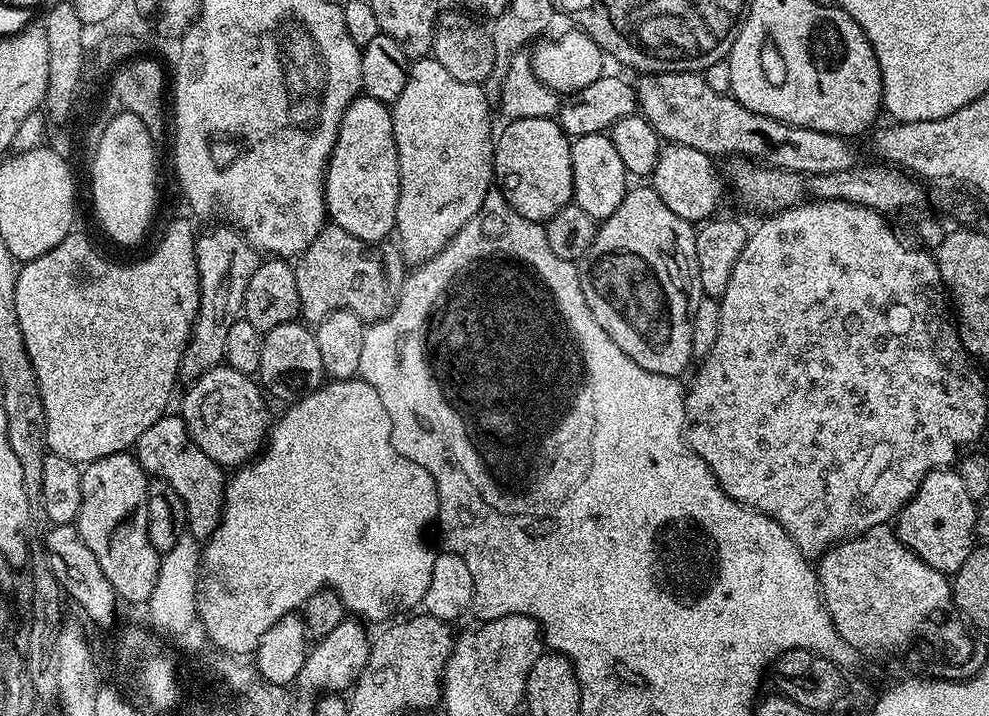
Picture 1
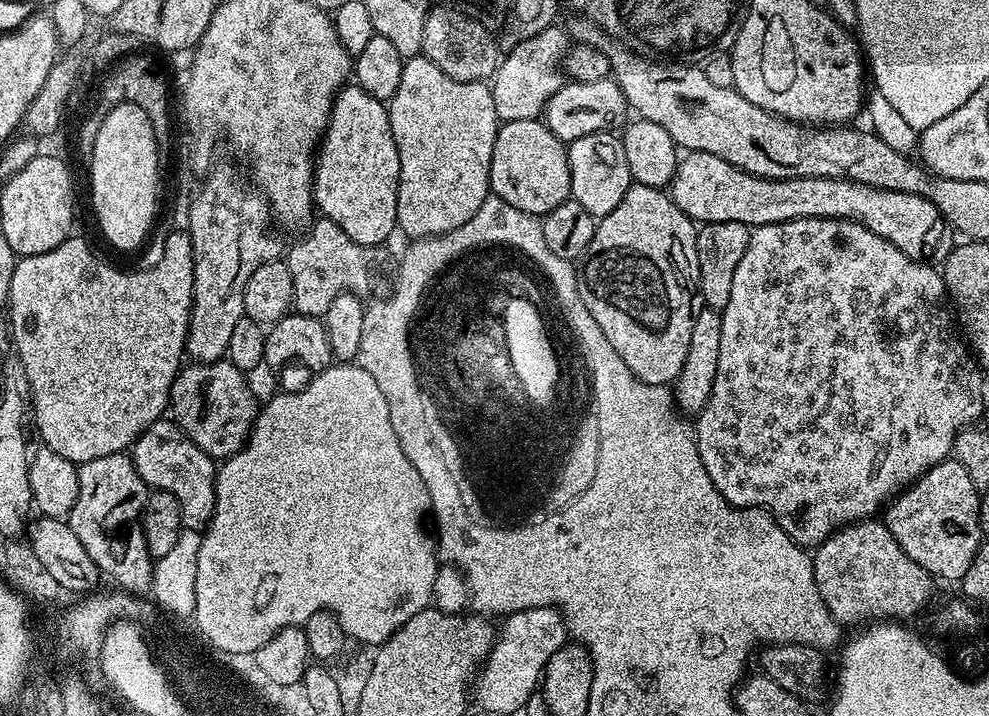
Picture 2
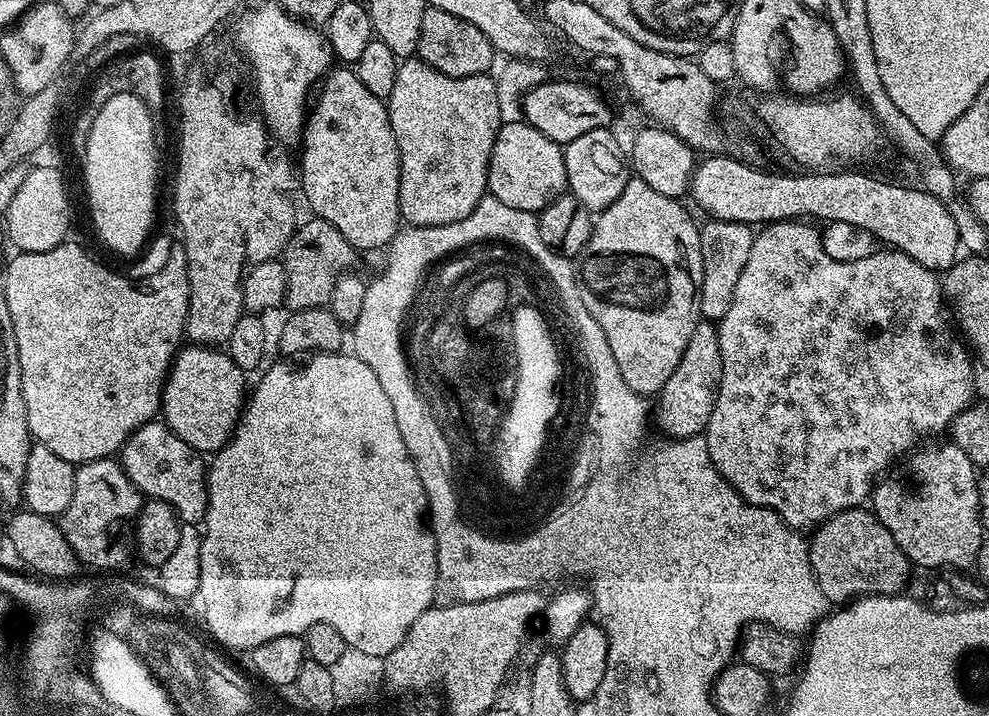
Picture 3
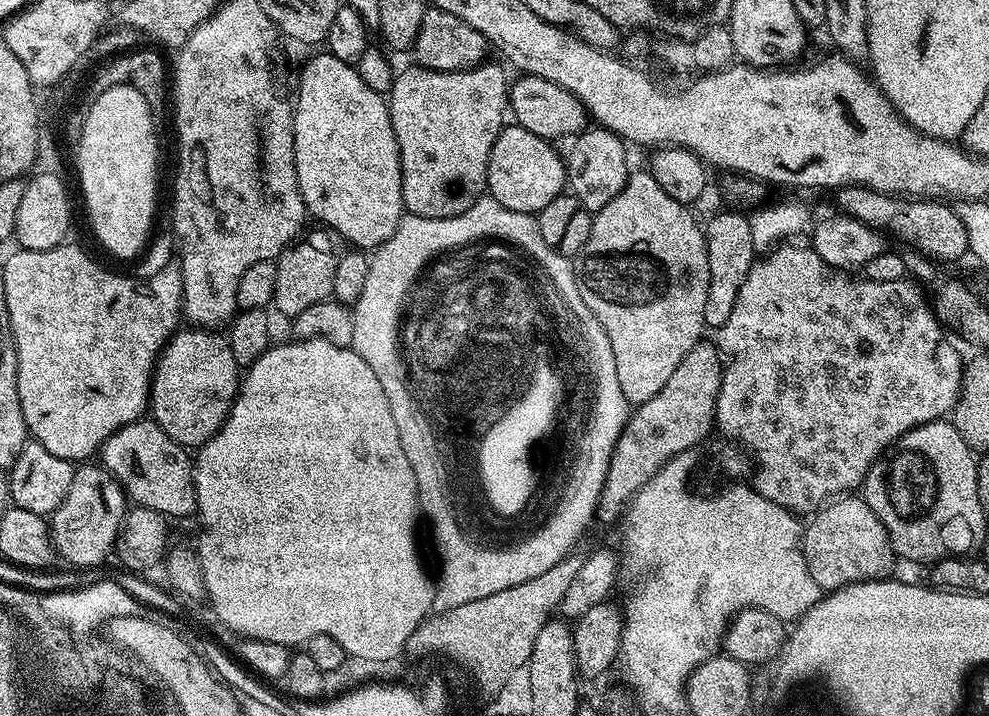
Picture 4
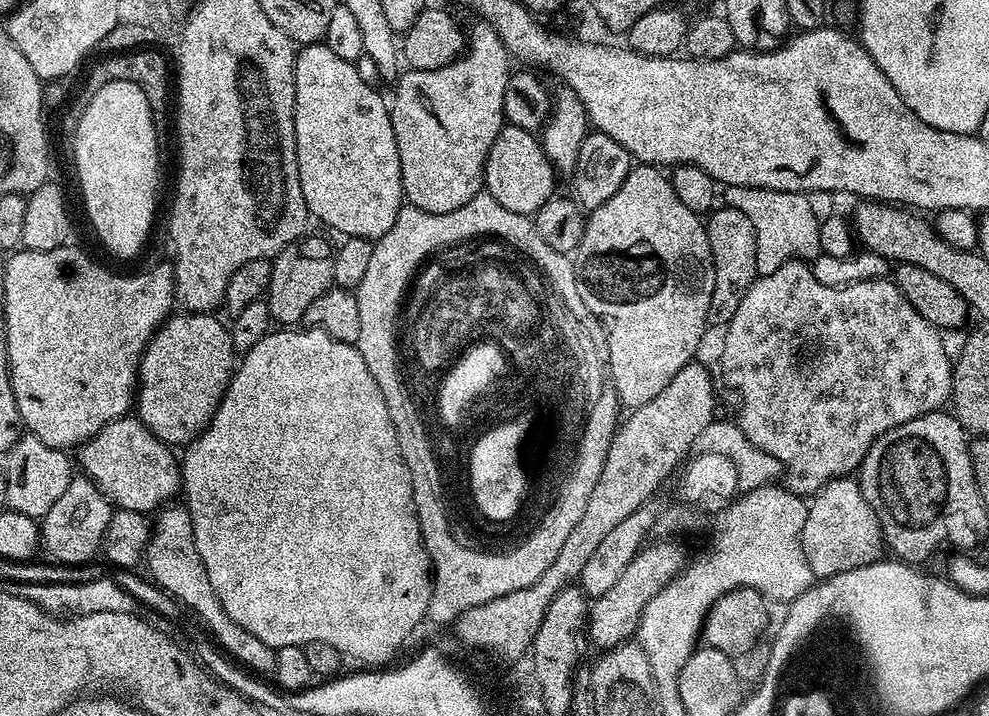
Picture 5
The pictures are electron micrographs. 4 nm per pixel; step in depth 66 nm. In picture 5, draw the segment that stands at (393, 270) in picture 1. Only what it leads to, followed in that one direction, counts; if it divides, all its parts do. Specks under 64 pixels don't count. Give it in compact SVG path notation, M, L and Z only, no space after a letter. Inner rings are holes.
M305 234L288 244L272 260L266 299L273 321L280 326L296 326L303 321L310 302L333 287L334 248L320 236Z

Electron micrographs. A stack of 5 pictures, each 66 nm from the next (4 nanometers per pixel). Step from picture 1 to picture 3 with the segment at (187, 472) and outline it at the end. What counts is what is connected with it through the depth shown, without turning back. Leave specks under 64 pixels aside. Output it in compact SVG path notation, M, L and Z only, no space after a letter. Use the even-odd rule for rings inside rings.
M159 419L143 424L120 449L118 459L136 489L149 500L167 502L175 510L181 525L199 525L203 521L208 509L205 457L178 439L167 424Z

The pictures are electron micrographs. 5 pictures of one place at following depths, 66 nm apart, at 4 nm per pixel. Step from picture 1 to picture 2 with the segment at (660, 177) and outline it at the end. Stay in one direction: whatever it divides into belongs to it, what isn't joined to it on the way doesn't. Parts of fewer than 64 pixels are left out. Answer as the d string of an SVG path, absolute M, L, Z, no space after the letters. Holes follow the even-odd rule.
M685 151L676 161L676 172L672 176L670 195L673 202L688 215L693 222L713 224L714 222L742 222L749 226L761 224L777 224L798 218L830 218L831 220L854 220L857 224L866 226L878 238L886 238L902 254L915 260L925 262L942 262L948 257L954 247L953 229L949 228L938 206L918 194L902 194L885 188L875 188L859 184L853 180L838 178L810 178L799 176L789 180L768 180L765 176L752 176L740 168L735 168L730 162L722 162L722 158L714 154Z

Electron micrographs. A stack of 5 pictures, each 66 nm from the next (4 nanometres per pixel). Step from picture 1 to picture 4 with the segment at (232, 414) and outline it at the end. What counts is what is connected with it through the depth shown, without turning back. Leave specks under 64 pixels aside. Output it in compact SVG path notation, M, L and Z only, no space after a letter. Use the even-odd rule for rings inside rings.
M195 326L177 330L160 351L152 372L151 419L174 442L199 450L223 426L241 379L242 369L234 362L227 335Z

